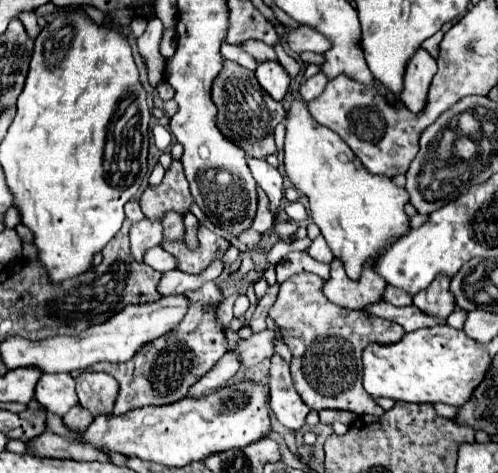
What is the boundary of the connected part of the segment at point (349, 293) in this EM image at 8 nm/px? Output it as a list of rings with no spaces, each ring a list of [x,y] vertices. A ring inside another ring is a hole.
[[[341,259],[331,261],[331,277],[323,283],[325,297],[345,309],[363,309],[365,305],[381,301],[385,289],[385,281],[371,269],[367,261],[361,273],[361,279],[353,281],[345,273],[345,265]]]

